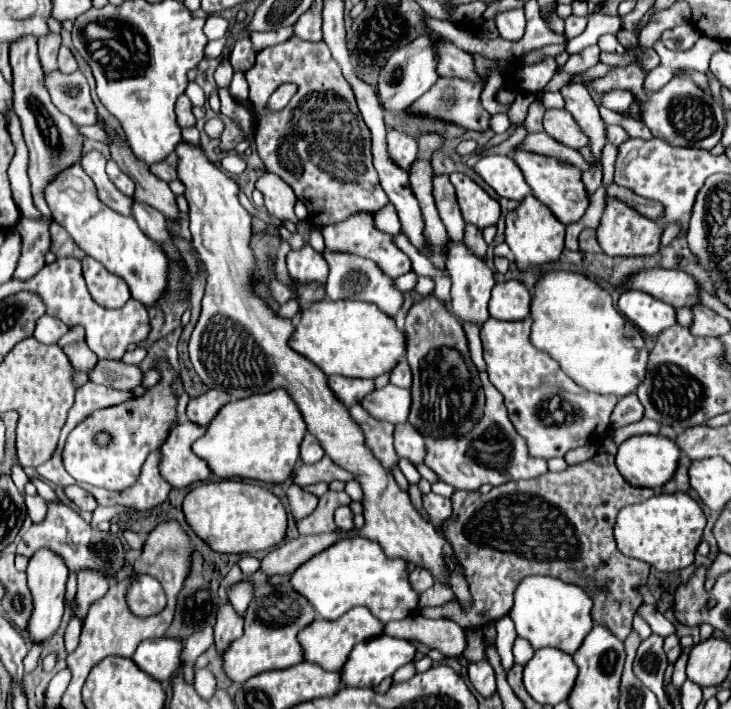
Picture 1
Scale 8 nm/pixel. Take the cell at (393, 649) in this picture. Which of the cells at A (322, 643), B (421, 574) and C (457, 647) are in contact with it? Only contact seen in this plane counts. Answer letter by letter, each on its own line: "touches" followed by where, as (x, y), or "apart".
A: touches (354, 648)
B: apart
C: touches (398, 637)

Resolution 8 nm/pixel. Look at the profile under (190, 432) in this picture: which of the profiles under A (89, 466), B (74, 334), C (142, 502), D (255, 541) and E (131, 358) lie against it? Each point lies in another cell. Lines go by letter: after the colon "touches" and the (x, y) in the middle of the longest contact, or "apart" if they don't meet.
A: touches (168, 433)
B: apart
C: touches (161, 473)
D: touches (200, 482)
E: apart

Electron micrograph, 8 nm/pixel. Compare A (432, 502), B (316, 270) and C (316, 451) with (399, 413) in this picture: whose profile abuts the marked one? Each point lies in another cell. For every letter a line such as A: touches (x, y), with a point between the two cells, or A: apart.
A: apart
B: apart
C: apart

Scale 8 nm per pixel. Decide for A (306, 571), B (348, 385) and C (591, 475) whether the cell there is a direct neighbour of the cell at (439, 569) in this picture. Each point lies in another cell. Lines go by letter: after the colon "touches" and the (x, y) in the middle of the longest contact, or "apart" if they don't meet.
A: touches (353, 537)
B: touches (335, 393)
C: touches (444, 539)

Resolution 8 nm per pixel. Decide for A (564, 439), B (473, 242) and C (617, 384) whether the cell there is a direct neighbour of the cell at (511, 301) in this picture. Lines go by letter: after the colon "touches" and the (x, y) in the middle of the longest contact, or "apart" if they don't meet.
A: touches (509, 320)
B: apart
C: touches (530, 303)

